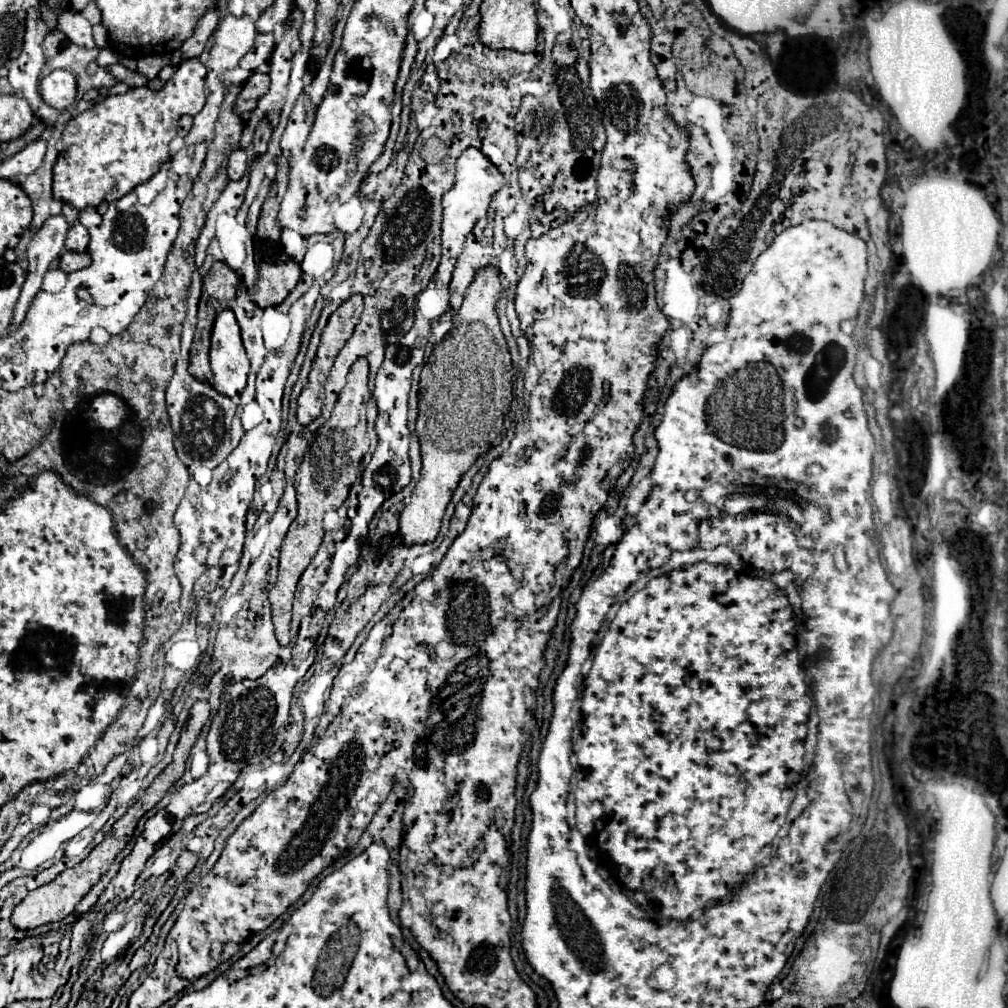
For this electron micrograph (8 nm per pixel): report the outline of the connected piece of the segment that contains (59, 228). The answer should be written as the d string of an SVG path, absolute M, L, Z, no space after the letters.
M51 216L41 230L31 238L27 246L27 258L29 258L29 270L27 270L27 280L23 284L17 308L13 312L11 324L9 324L9 334L17 330L17 326L25 320L25 314L35 298L35 294L41 288L43 274L47 272L49 264L65 252L65 234L71 228L71 224L63 216Z

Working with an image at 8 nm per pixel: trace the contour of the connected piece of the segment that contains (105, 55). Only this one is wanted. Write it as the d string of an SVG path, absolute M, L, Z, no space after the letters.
M110 47L99 49L99 54L96 61L99 66L103 68L119 63L117 55Z

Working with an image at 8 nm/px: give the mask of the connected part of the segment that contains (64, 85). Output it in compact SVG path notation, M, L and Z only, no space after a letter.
M53 70L45 78L41 78L39 90L41 90L41 98L49 106L57 110L65 110L75 102L77 78L67 70Z

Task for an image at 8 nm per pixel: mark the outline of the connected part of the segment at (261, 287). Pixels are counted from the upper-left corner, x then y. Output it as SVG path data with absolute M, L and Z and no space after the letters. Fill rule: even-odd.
M293 260L265 263L258 267L258 279L253 292L253 302L257 302L261 308L281 304L301 278L301 268Z

